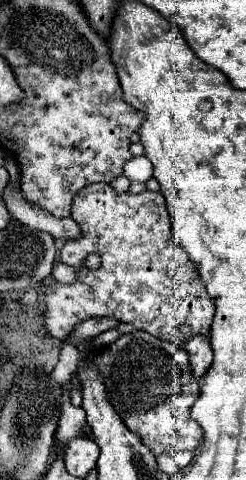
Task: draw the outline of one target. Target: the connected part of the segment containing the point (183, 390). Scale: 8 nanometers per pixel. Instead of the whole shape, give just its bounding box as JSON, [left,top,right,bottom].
[92,330,204,456]

